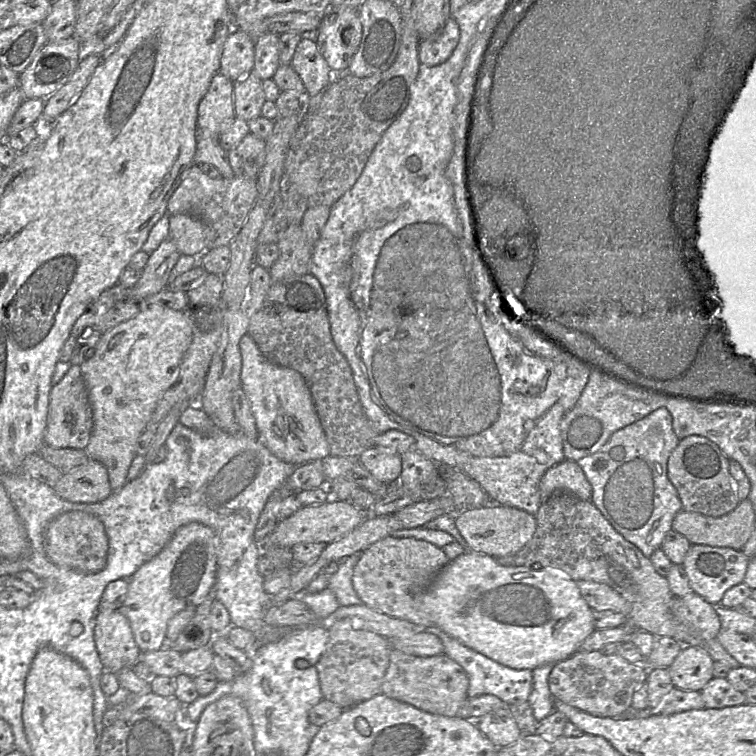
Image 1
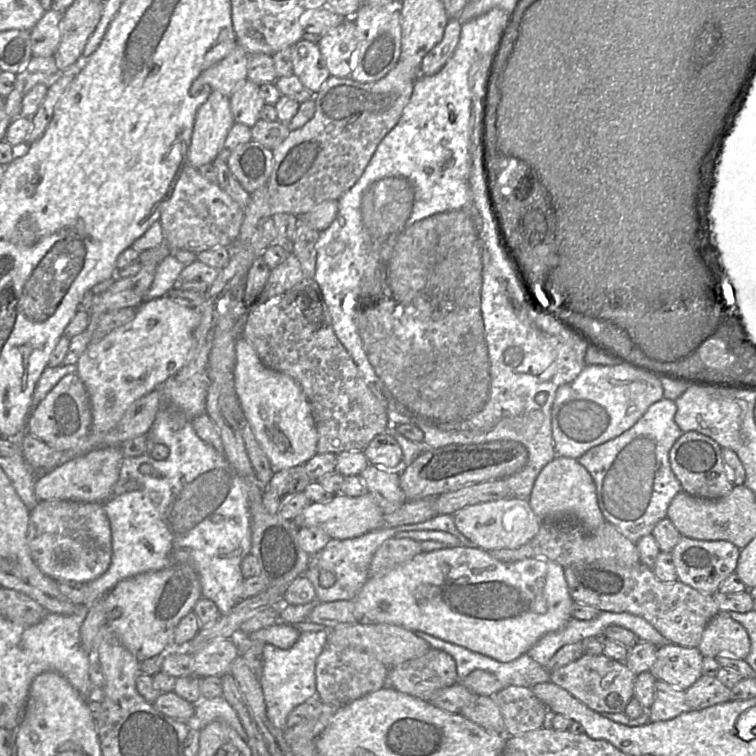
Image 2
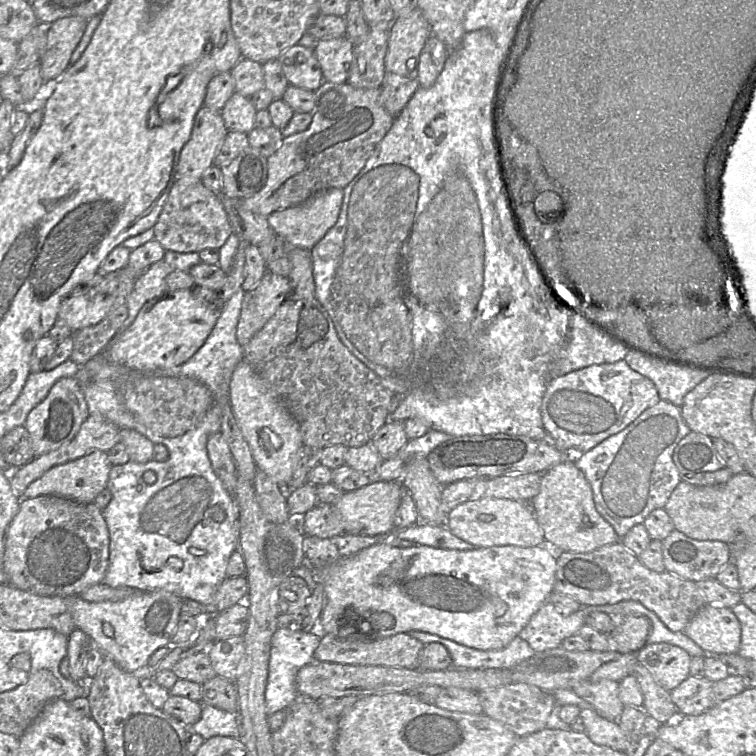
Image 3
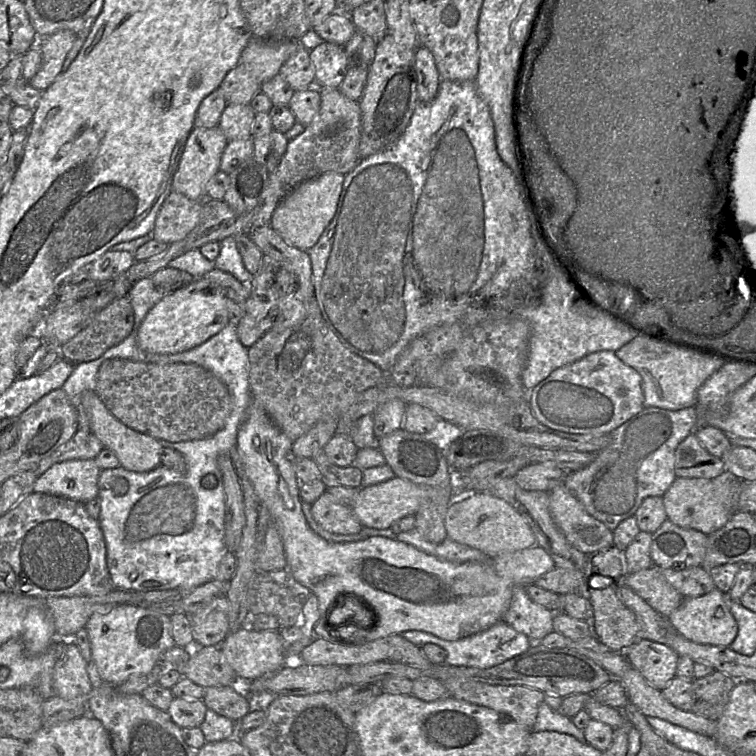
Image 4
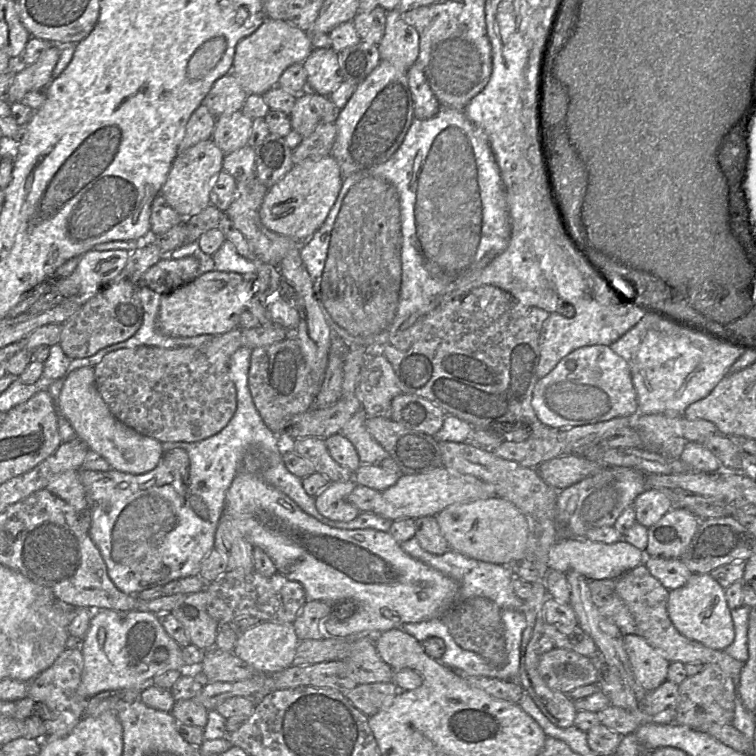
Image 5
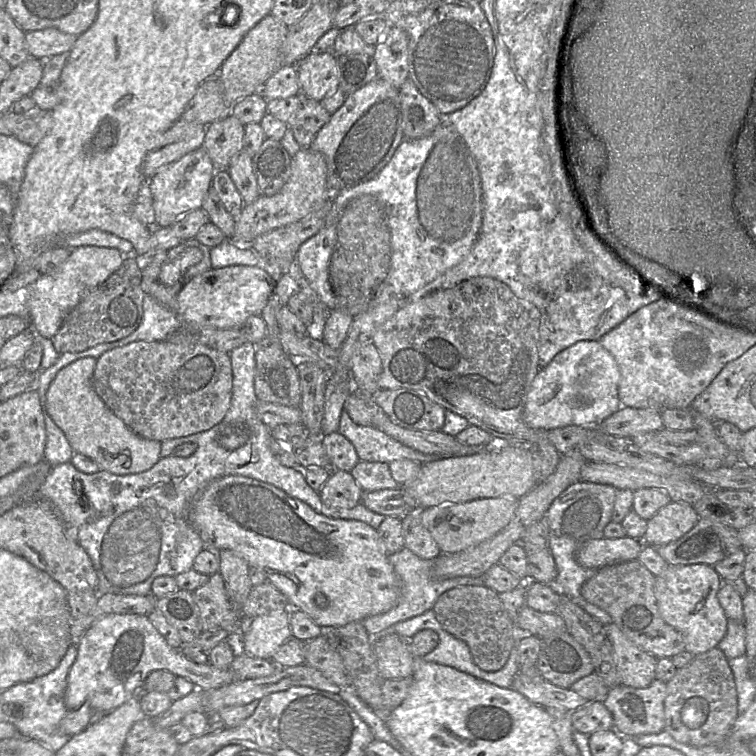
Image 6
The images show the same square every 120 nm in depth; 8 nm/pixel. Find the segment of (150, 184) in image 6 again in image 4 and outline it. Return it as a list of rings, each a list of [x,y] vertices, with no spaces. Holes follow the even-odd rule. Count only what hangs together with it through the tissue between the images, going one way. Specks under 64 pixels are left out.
[[[218,126],[212,128],[194,127],[186,140],[176,172],[173,175],[172,190],[191,200],[207,198],[208,184],[219,170],[221,156],[227,143],[227,138]]]

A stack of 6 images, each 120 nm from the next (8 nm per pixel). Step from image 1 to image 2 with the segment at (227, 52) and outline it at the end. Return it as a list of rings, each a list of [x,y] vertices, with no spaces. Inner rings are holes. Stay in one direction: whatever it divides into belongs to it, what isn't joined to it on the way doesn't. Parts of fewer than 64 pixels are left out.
[[[237,43],[231,53],[202,73],[204,82],[230,98],[237,87],[247,79],[248,52]]]

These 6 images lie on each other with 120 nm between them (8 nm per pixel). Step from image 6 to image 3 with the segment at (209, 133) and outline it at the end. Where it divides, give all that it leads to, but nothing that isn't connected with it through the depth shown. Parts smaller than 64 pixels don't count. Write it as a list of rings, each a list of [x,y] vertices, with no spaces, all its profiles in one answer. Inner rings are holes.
[[[235,92],[221,110],[228,130],[249,134],[255,128],[257,110],[251,99]]]

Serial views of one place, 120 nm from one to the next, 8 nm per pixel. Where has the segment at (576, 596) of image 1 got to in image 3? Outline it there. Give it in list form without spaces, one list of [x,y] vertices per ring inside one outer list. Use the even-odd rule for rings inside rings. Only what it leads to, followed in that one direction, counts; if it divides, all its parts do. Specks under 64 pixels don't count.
[[[383,540],[375,545],[372,545],[366,549],[363,549],[362,551],[358,552],[357,554],[353,556],[340,559],[317,573],[317,581],[321,582],[324,588],[324,592],[325,592],[325,605],[324,605],[323,612],[319,619],[318,631],[322,636],[328,633],[337,634],[341,619],[343,619],[343,617],[348,612],[348,610],[352,608],[354,609],[355,616],[358,616],[359,618],[352,617],[348,620],[345,620],[345,622],[351,621],[351,623],[353,624],[363,624],[363,625],[371,627],[369,628],[368,633],[375,634],[373,635],[375,636],[375,638],[389,637],[389,636],[392,636],[398,633],[408,633],[410,631],[422,631],[422,632],[435,634],[435,635],[438,635],[446,639],[450,639],[461,645],[475,648],[478,650],[499,650],[499,649],[505,648],[516,636],[519,636],[520,631],[527,625],[530,618],[539,610],[539,608],[542,605],[544,605],[547,602],[548,597],[554,591],[553,586],[555,582],[555,573],[556,573],[556,554],[549,545],[537,546],[537,547],[520,547],[520,546],[515,546],[515,545],[494,546],[494,547],[475,547],[472,550],[460,551],[460,550],[447,550],[447,549],[441,549],[441,548],[434,548],[434,547],[429,547],[425,545],[414,545],[411,547],[398,547],[398,546],[391,544],[389,541]]]

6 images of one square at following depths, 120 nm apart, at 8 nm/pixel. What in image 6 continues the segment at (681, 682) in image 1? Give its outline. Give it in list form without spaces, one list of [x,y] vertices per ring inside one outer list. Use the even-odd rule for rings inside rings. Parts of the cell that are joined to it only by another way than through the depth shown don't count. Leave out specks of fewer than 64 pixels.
[[[614,623],[603,626],[612,645],[621,684],[632,688],[648,687],[656,679],[657,658],[631,642]]]

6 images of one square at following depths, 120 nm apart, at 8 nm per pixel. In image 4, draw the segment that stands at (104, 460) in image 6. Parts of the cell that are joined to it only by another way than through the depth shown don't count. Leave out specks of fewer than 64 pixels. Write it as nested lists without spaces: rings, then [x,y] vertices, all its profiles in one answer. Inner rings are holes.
[[[85,390],[80,396],[80,403],[87,414],[90,430],[101,441],[104,448],[114,452],[121,467],[134,472],[145,472],[161,464],[163,446],[159,440],[119,421],[107,409],[95,390]]]

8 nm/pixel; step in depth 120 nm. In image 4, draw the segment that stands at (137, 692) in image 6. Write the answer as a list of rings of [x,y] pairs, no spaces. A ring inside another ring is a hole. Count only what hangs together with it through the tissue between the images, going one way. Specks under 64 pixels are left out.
[[[133,604],[96,612],[85,628],[91,643],[92,671],[111,685],[121,685],[133,677],[149,673],[160,662],[161,655],[175,646],[170,616]]]

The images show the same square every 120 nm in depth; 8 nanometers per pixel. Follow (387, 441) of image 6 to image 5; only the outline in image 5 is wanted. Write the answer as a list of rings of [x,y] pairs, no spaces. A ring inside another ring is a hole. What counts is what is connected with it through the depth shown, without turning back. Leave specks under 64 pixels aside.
[[[363,410],[355,413],[341,429],[341,433],[354,445],[361,464],[380,464],[389,453],[369,433],[365,422],[368,414]]]

